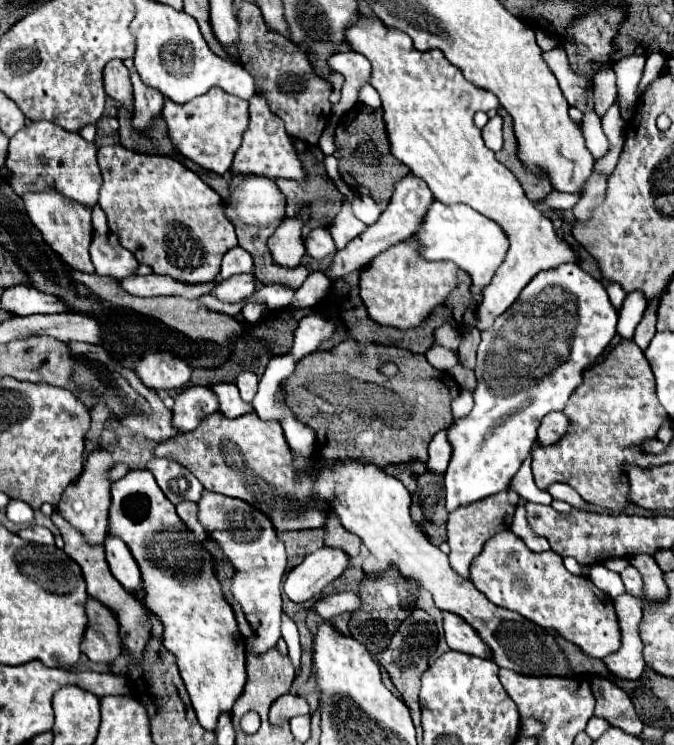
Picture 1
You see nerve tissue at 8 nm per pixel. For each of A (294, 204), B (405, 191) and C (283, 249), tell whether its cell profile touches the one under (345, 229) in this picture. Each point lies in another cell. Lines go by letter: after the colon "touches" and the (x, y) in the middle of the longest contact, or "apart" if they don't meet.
A: touches (338, 212)
B: touches (353, 238)
C: apart

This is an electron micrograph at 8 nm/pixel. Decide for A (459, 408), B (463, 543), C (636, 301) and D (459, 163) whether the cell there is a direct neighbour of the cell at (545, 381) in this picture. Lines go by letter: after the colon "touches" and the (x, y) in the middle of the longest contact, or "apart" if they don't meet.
A: touches (469, 411)
B: touches (478, 500)
C: touches (617, 321)
D: touches (523, 288)

